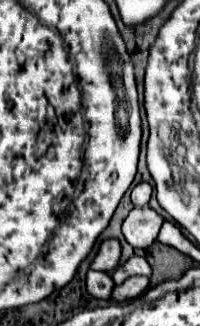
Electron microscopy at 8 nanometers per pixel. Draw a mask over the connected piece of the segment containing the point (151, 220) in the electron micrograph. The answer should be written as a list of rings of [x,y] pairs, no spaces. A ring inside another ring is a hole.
[[[133,208],[123,222],[123,236],[133,248],[149,248],[161,230],[163,218],[147,208]]]

